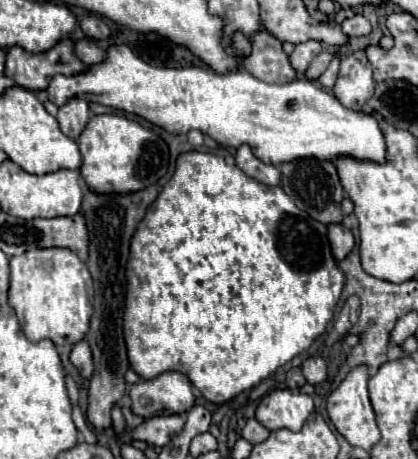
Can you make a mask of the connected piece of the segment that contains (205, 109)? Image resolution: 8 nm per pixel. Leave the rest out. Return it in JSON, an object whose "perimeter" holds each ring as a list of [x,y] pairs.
{"perimeter":[[[111,45],[105,61],[93,65],[89,73],[77,77],[53,77],[47,95],[57,107],[73,97],[85,97],[85,101],[139,115],[169,133],[197,129],[225,147],[241,147],[247,143],[255,157],[269,165],[289,163],[303,157],[327,161],[351,157],[387,163],[381,115],[371,109],[347,109],[331,93],[313,85],[309,79],[271,85],[245,69],[221,75],[201,67],[153,67],[139,59],[127,45]]]}

